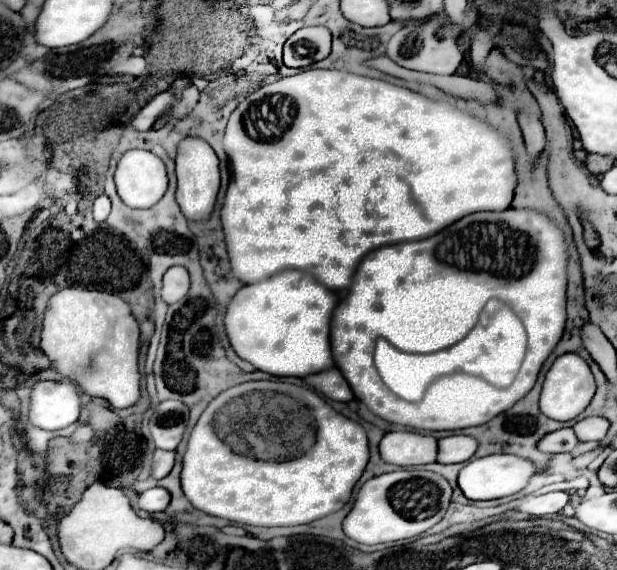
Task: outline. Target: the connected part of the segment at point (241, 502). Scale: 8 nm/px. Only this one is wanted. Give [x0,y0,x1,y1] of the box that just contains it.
[181,382,369,526]

